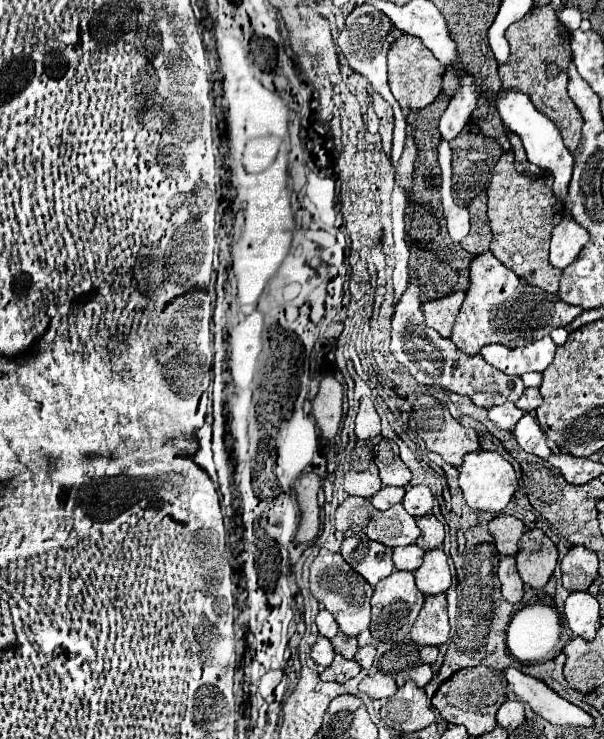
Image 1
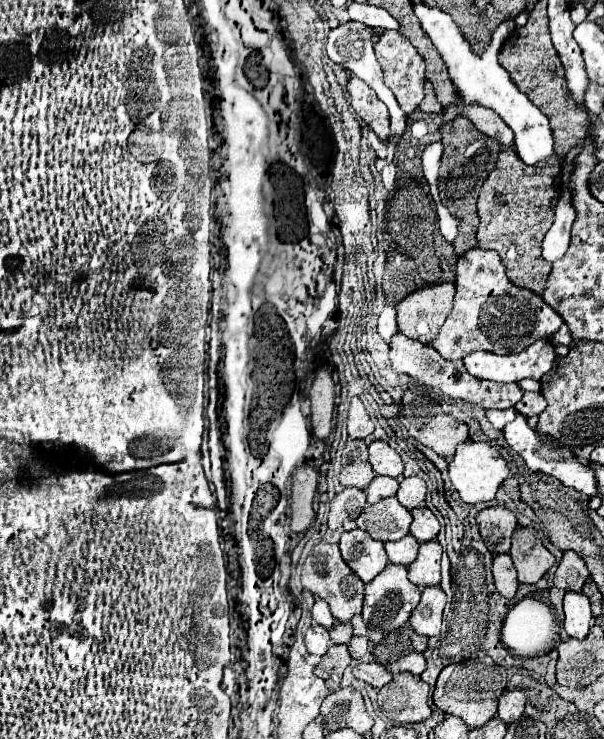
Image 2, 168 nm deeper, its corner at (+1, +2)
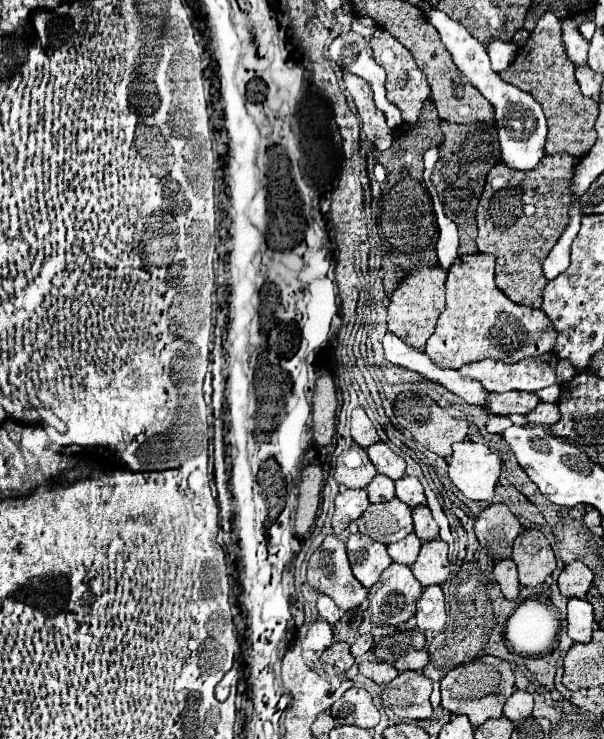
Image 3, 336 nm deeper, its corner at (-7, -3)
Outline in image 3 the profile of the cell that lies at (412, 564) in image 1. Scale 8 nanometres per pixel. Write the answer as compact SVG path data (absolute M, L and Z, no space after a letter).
M409 534L401 542L393 542L387 546L387 554L393 558L397 564L411 566L413 560L417 560L417 552L421 548L421 540L415 534Z

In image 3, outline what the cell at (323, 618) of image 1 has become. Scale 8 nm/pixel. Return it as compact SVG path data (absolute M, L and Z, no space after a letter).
M319 594L317 598L317 612L321 618L325 618L329 624L335 624L339 618L341 618L341 610L337 608L337 604L325 596L325 594Z

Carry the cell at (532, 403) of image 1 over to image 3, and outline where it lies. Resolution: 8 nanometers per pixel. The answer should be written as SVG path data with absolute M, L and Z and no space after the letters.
M541 402L533 412L527 414L527 420L531 424L543 424L543 426L553 426L557 424L559 418L561 418L561 412L557 404L545 404L545 402Z

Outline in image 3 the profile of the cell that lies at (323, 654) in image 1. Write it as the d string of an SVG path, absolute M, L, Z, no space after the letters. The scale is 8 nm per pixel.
M317 618L311 626L307 636L303 638L303 650L313 650L317 654L321 654L325 648L329 648L333 644L333 632L331 632L331 624L323 618Z

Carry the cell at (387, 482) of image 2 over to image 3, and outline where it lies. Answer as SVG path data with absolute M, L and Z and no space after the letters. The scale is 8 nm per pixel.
M383 474L373 476L373 480L367 484L365 490L369 494L369 502L385 502L385 500L391 500L395 496L393 480L383 476Z

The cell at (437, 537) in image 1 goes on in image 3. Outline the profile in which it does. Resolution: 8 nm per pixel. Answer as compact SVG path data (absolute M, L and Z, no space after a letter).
M419 504L413 508L413 528L421 542L435 540L439 536L439 526L431 516L431 510L425 504Z

